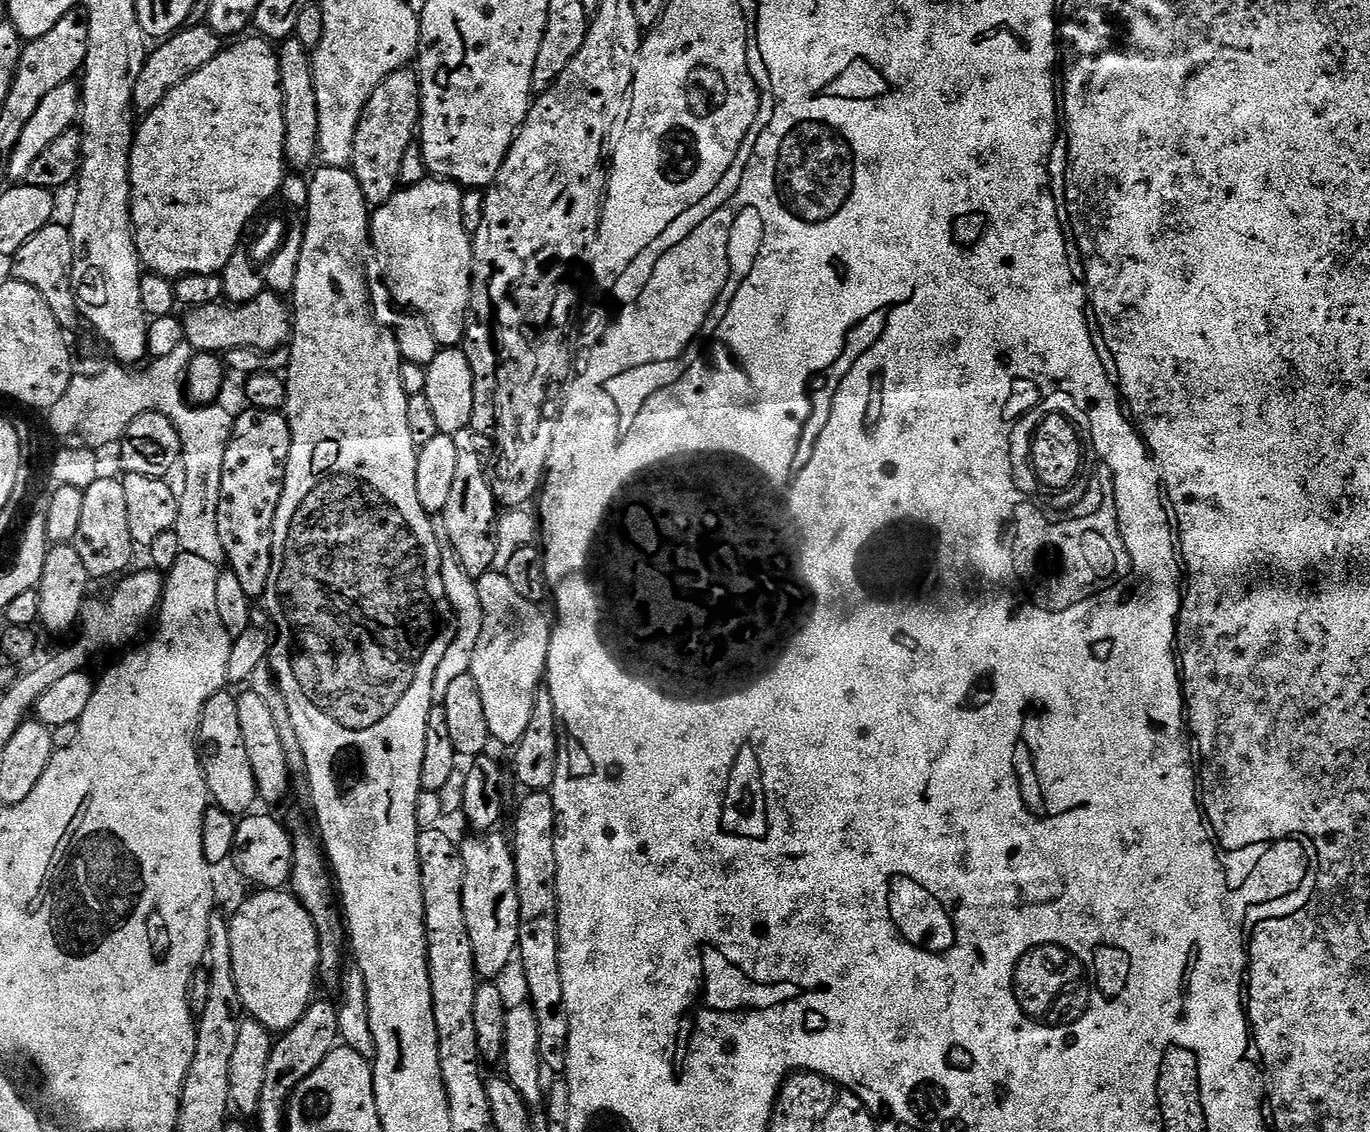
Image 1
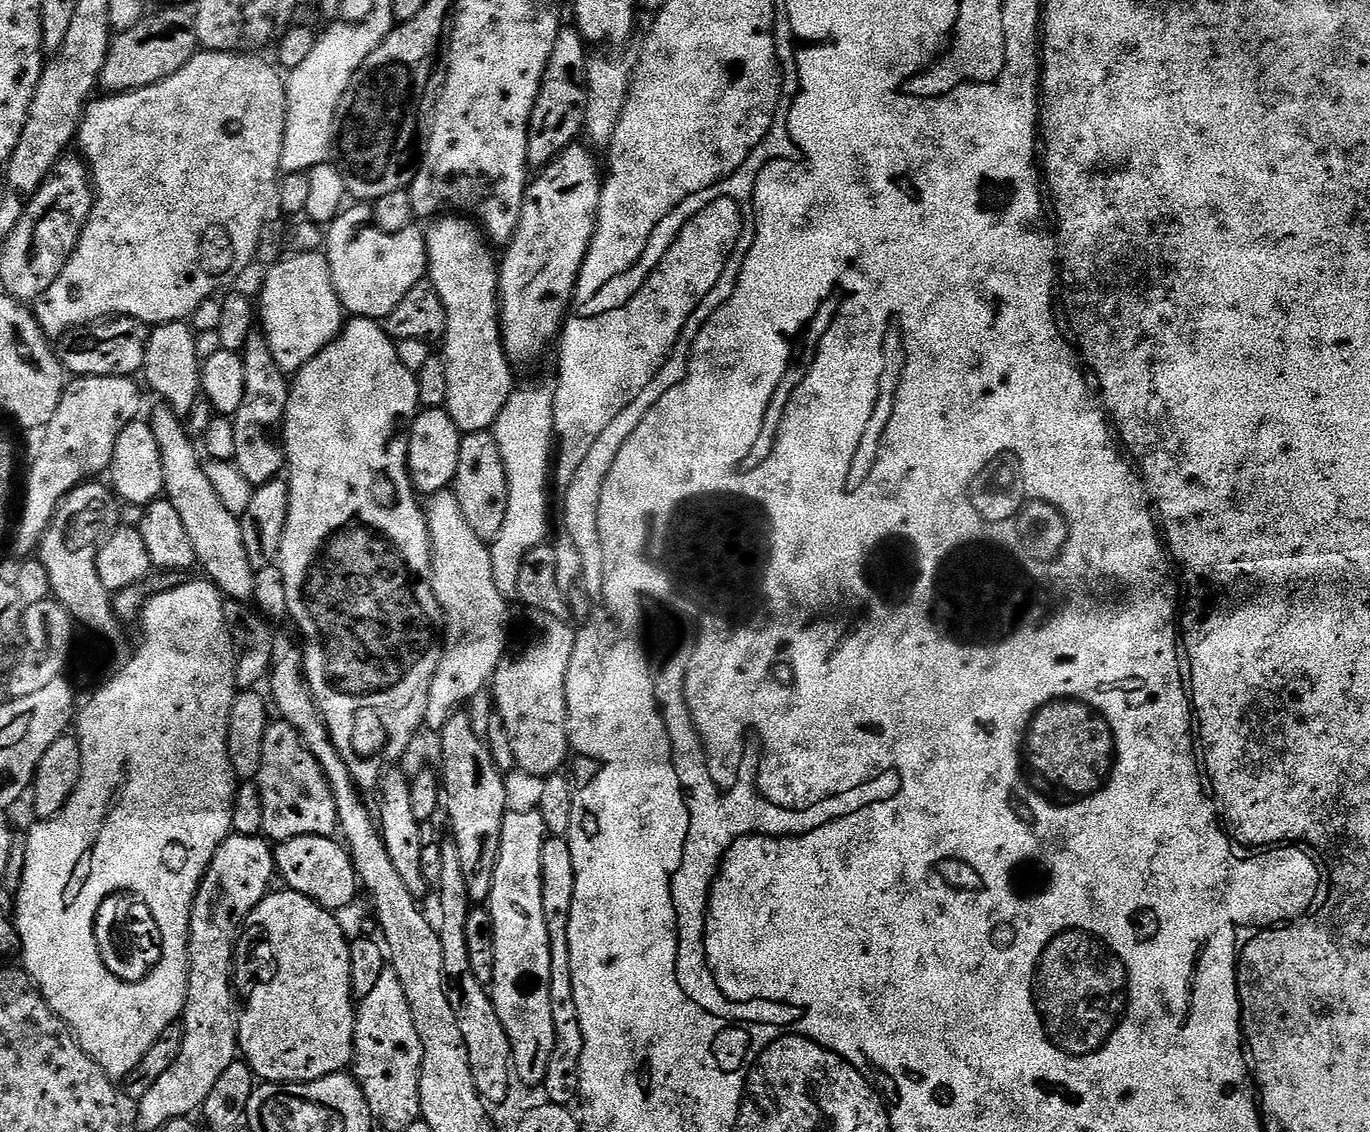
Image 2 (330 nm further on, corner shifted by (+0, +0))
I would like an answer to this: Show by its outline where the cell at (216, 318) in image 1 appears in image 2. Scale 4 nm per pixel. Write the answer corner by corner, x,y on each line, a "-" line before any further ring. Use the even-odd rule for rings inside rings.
323,251
289,255
269,267
266,274
268,277
264,280
260,300
258,296
258,324
270,346
270,354
274,354
274,362
278,362
278,366
286,374
295,374
340,334
346,323
346,313
332,285
332,271

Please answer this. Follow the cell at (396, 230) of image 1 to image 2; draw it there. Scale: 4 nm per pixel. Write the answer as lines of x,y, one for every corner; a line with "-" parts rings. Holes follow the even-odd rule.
360,202
355,206
357,208
345,207
326,228
326,255
332,271
332,285
349,317
380,322
390,314
390,310
394,310
394,306
398,306
398,302
402,302
402,298
406,298
406,290
425,279
428,271
425,233
413,226
398,230
398,234
386,234
372,223
372,210
367,203

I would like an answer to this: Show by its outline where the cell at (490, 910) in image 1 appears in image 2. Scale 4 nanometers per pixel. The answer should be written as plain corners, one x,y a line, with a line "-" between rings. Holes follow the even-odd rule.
467,711
454,713
439,732
438,740
438,768
442,773
442,796
446,801
446,812
448,808
448,824
452,827
450,838
458,846
458,858
462,858
462,874
466,874
466,890
470,890
470,898
474,902
484,902
491,894
503,818
509,811
504,785
506,776
495,765
485,737
474,734

